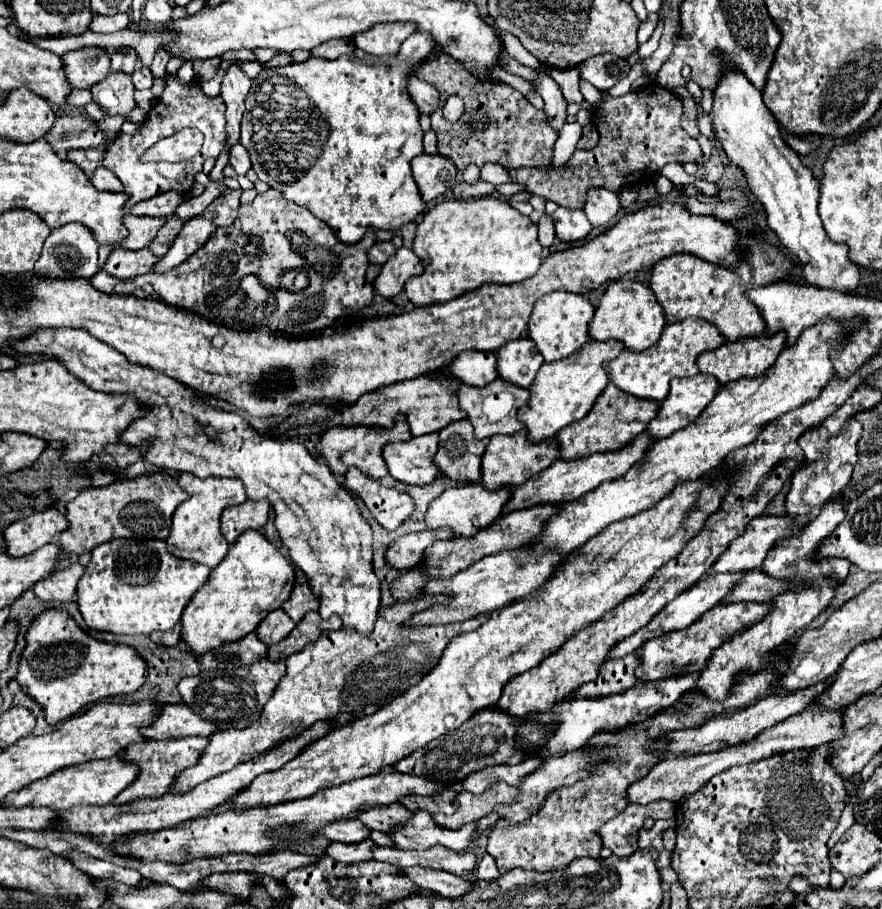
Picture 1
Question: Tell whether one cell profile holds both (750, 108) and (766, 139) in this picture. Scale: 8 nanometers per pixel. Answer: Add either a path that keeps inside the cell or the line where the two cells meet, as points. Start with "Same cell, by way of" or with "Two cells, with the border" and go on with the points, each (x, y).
Same cell, by way of (765, 139)

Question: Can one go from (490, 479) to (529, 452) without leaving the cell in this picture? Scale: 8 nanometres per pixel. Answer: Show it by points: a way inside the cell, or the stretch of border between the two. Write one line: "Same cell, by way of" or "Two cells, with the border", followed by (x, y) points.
Same cell, by way of (526, 456)

